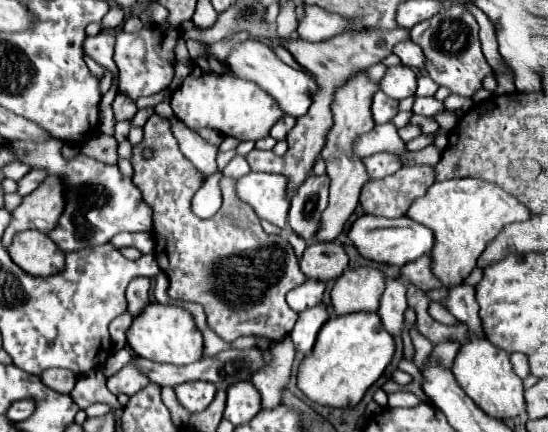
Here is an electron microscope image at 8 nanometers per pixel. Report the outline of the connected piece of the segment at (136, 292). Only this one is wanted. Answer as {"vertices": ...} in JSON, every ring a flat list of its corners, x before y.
{"vertices":[[140,277,130,281,128,289,126,289,126,299,128,299,128,313,136,319,144,307,150,303,148,301,148,291,150,291,150,279,148,277]]}

